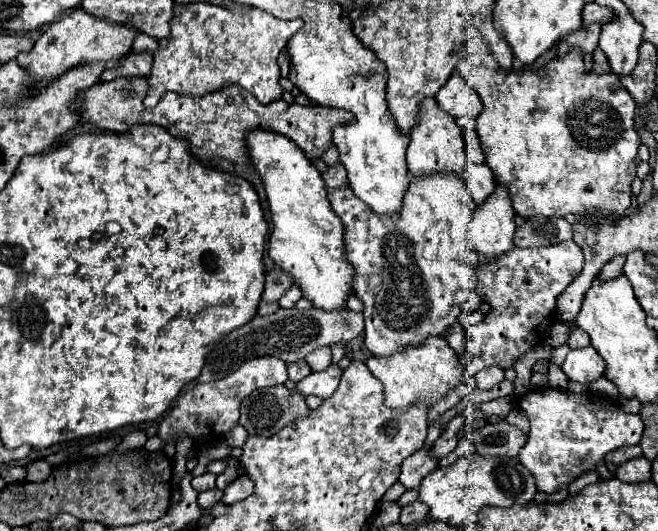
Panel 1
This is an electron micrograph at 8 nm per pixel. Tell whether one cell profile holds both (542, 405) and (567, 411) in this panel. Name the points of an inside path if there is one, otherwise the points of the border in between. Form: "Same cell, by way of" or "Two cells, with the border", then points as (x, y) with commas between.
Same cell, by way of (556, 404)

